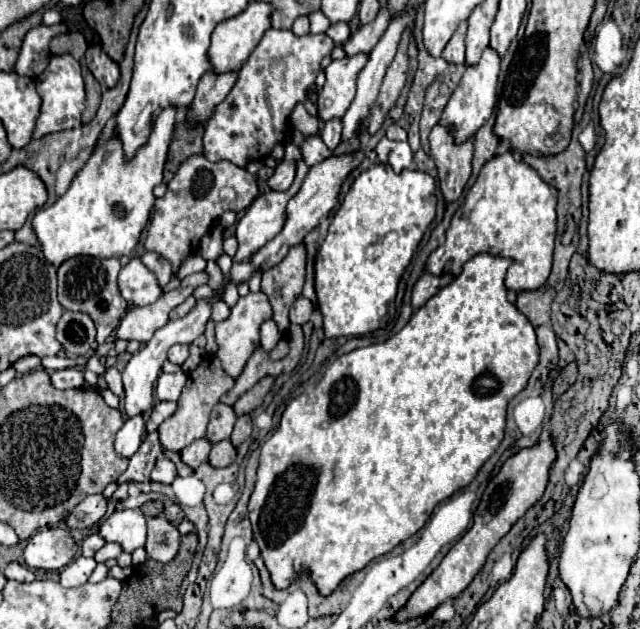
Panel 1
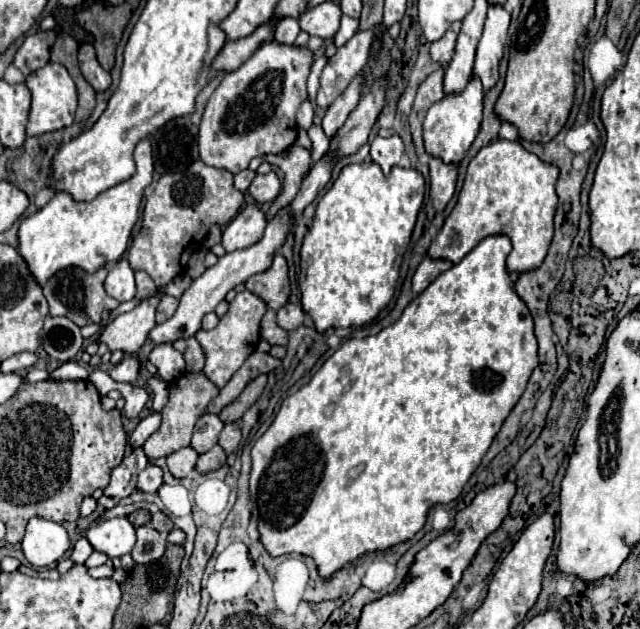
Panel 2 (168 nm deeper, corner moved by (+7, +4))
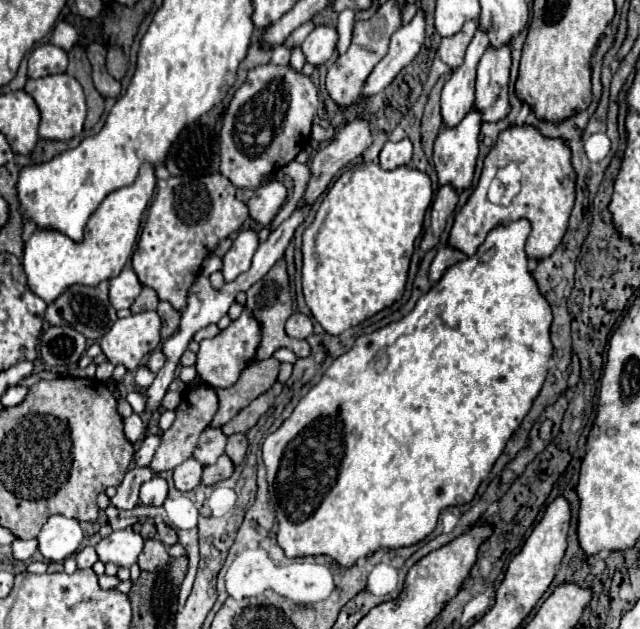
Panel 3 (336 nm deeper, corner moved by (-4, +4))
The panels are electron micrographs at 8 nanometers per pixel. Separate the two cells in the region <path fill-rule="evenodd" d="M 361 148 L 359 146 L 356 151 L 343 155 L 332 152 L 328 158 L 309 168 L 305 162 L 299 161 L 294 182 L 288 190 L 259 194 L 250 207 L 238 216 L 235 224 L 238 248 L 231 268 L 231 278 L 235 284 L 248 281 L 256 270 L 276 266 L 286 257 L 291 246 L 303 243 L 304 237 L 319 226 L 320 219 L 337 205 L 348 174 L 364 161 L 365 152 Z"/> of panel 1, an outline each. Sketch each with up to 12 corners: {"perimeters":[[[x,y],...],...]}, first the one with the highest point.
{"perimeters":[[[359,146],[307,169],[287,204],[280,233],[245,263],[235,284],[268,270],[337,205],[348,174],[364,161]],[[297,163],[288,190],[259,194],[238,216],[233,263],[245,263],[280,233],[287,204],[307,174]]]}

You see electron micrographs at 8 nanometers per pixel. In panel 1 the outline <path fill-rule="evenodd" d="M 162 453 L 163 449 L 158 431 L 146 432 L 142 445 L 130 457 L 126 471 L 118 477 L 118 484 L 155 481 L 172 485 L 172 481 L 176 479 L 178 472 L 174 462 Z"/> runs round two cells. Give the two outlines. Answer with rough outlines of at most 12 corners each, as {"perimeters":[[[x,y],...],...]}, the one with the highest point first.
{"perimeters":[[[158,431],[145,433],[142,445],[118,477],[123,482],[151,481],[163,453]],[[156,459],[151,481],[172,485],[178,476],[174,462]]]}

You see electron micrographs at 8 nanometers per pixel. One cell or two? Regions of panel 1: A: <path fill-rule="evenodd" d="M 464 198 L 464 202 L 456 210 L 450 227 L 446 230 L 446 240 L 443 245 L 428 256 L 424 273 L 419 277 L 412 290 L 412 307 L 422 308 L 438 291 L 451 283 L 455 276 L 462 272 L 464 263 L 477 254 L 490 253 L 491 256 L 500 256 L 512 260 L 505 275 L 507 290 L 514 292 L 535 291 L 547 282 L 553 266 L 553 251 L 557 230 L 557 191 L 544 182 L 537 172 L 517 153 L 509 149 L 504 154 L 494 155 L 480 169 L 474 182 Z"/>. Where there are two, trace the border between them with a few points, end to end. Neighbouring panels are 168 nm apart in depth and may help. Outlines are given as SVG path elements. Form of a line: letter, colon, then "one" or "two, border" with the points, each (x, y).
A: two, border (426, 271), (434, 275), (442, 275), (447, 272), (452, 277)

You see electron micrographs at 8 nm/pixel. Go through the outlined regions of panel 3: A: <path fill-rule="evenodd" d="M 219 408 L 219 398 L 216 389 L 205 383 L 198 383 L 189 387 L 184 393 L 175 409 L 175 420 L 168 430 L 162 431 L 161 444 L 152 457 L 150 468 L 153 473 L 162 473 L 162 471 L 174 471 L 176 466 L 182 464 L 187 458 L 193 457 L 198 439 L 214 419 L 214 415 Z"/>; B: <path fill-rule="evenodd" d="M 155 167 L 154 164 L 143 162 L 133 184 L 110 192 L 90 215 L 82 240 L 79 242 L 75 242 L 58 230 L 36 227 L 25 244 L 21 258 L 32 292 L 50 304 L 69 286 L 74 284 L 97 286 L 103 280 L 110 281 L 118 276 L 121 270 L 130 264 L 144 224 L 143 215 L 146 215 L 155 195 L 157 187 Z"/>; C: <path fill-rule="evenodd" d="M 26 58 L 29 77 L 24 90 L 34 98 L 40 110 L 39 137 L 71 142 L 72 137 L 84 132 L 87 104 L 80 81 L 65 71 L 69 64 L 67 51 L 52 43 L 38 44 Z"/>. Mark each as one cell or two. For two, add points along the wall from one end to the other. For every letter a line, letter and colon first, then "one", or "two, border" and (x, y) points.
A: one
B: one
C: two, border (64, 71), (42, 77), (29, 77)

